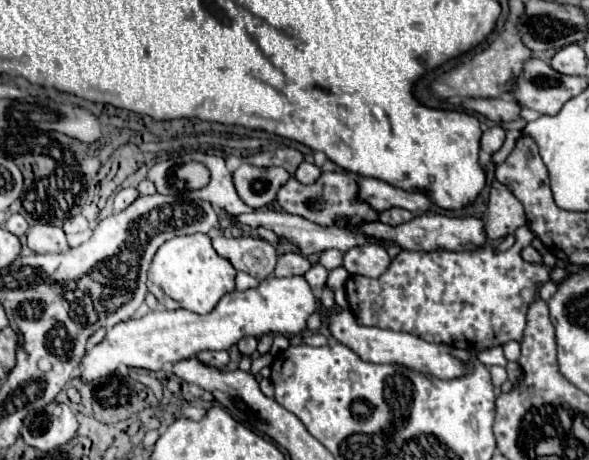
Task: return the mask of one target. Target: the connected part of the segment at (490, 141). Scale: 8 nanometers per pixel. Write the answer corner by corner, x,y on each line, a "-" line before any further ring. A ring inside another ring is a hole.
494,126
494,128
490,128
490,130
486,130
486,132
482,134
480,148
482,148
484,152
488,152
488,154
494,154
494,152
498,152
498,150
502,148
504,138
506,138
506,132
504,132
500,126

